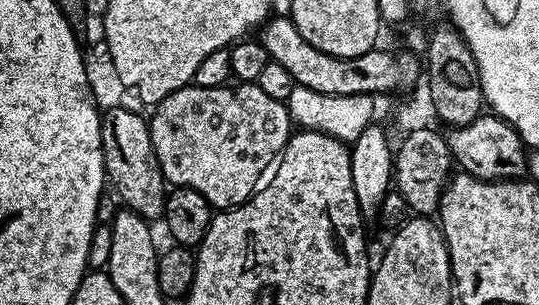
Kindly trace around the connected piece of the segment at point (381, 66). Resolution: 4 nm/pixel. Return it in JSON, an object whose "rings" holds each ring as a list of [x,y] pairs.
{"rings":[[[269,17],[259,31],[258,40],[266,48],[271,61],[282,64],[290,76],[294,76],[297,86],[305,86],[314,92],[322,92],[326,96],[354,96],[355,94],[384,94],[391,95],[392,90],[411,91],[422,73],[422,62],[408,50],[400,50],[391,54],[388,50],[373,48],[362,56],[339,58],[330,56],[314,44],[310,44],[298,32],[291,17]]]}

